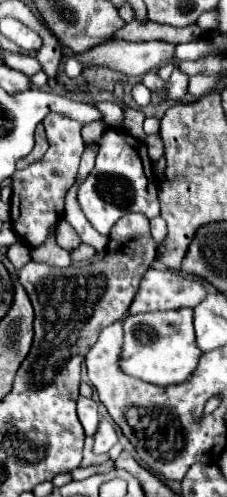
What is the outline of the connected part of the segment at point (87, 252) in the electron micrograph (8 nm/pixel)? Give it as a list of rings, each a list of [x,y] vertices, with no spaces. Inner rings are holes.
[[[81,245],[81,247],[77,247],[75,251],[73,251],[73,261],[75,263],[79,263],[79,261],[87,261],[87,259],[91,259],[91,257],[95,257],[97,255],[97,251],[91,247],[91,245]]]

